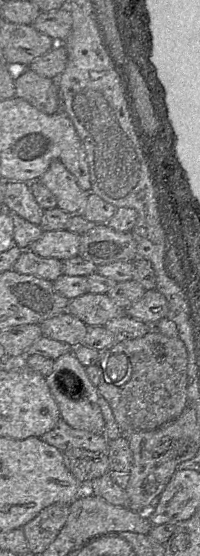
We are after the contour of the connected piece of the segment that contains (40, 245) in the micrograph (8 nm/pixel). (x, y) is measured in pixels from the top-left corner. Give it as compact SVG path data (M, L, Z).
M67 229L43 231L42 235L32 243L29 250L44 258L64 261L78 256L80 235Z

